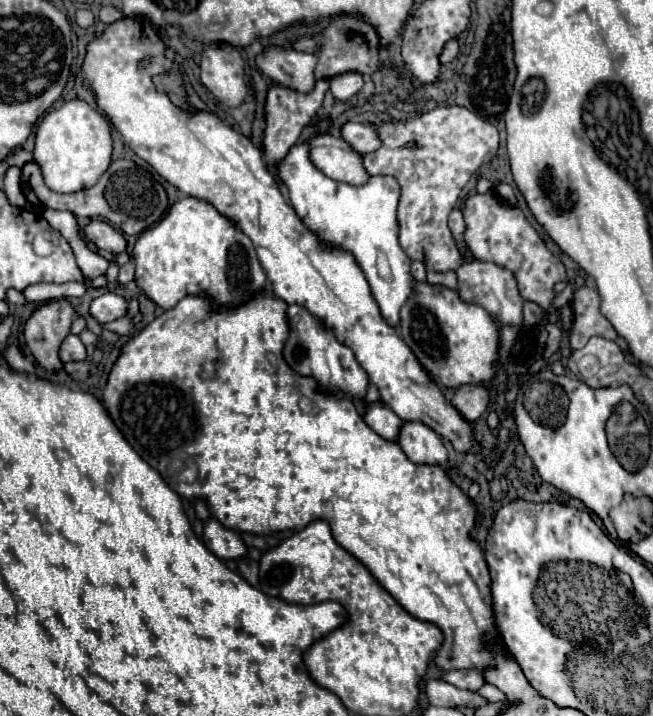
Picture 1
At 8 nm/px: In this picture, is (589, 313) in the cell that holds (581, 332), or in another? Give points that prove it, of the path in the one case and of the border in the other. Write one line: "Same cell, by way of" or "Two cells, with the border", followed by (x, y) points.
Same cell, by way of (584, 323)

